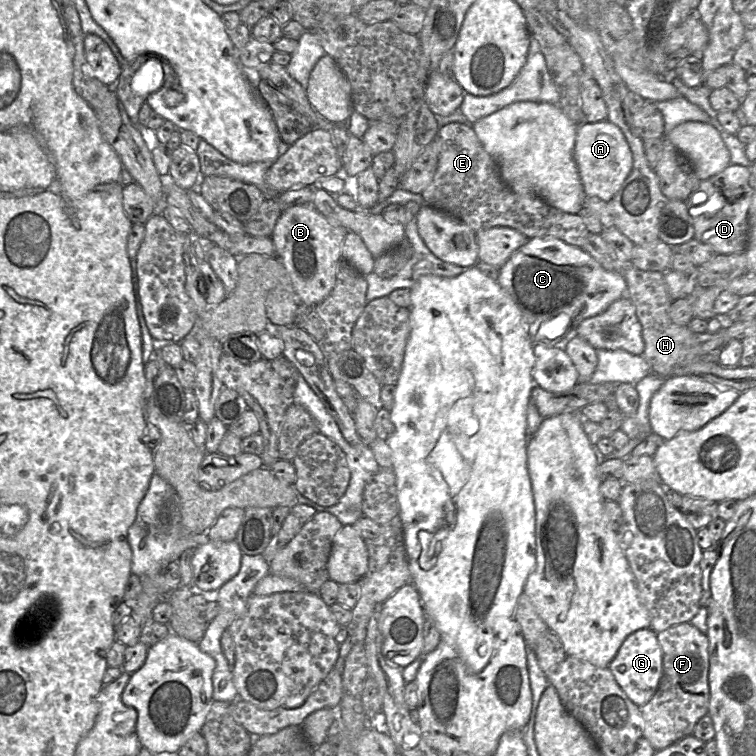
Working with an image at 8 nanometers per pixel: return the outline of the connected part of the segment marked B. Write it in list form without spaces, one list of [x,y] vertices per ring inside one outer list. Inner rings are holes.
[[[301,204],[282,211],[271,235],[277,258],[285,266],[296,296],[301,303],[317,305],[327,298],[335,286],[342,245],[349,231],[334,226],[313,204]]]

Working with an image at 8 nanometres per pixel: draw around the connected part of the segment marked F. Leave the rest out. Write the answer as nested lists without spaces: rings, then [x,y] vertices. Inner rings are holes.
[[[682,623],[657,633],[662,650],[662,676],[653,697],[639,707],[642,736],[655,751],[662,750],[693,733],[698,720],[708,714],[708,639],[690,623]]]

